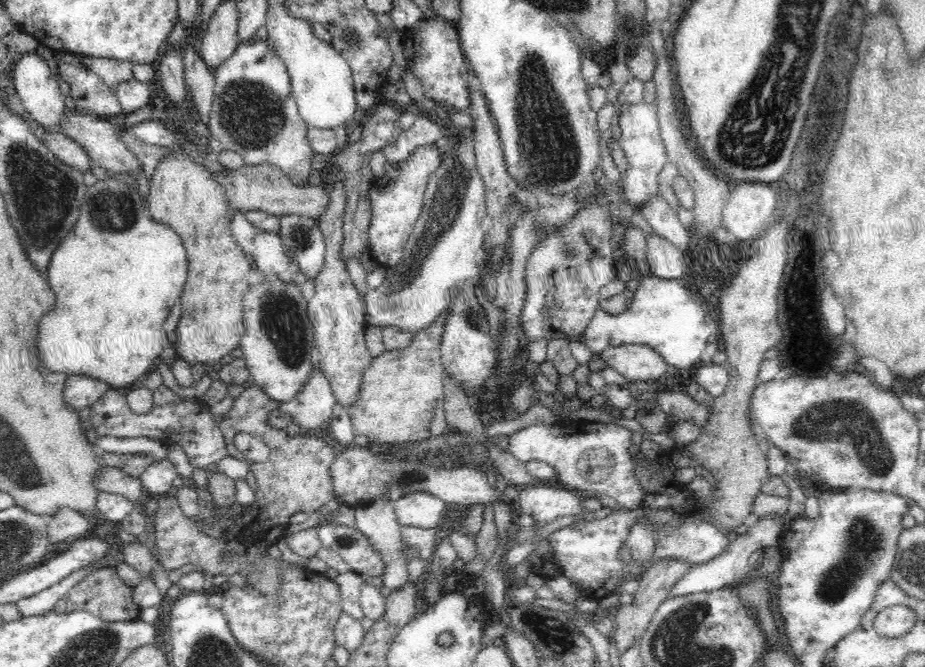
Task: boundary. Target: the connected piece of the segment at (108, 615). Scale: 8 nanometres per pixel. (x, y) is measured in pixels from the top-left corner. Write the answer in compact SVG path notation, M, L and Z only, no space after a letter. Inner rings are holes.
M100 568L87 573L78 584L74 584L70 592L56 602L53 610L62 614L89 612L108 622L124 622L138 619L141 608L133 601L133 588L120 579L115 568Z

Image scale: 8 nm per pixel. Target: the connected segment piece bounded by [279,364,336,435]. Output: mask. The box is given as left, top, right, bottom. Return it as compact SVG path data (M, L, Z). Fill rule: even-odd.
M314 366L303 390L296 393L290 402L281 404L279 409L289 414L293 423L306 433L318 435L328 429L336 399L326 375L320 371L320 366Z

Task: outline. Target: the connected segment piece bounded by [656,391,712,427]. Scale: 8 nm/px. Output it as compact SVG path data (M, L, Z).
M684 391L660 392L656 398L656 403L667 415L678 416L681 424L689 423L704 427L711 415L712 406L704 406L694 401L688 392Z

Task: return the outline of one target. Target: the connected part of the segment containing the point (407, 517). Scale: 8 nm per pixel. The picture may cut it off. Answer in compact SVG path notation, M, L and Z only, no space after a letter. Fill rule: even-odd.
M424 491L401 496L393 502L395 516L402 527L423 529L436 529L439 526L445 514L444 506L440 499Z

